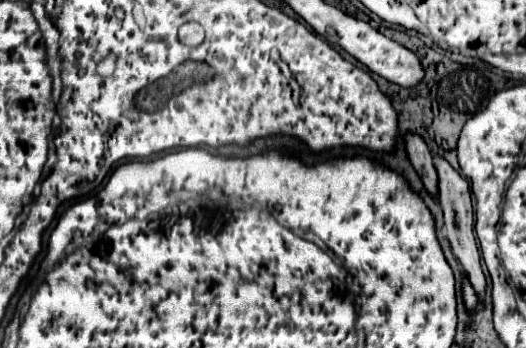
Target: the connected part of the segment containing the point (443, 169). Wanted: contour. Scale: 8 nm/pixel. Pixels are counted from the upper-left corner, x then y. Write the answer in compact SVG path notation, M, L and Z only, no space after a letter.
M434 156L434 168L438 172L438 202L444 210L444 224L446 224L446 236L452 244L454 256L460 262L468 282L474 286L474 292L480 296L478 298L478 308L484 306L484 294L486 294L486 276L480 266L480 250L476 244L474 236L474 208L472 208L472 198L470 198L470 184L464 176L460 176L444 158Z

